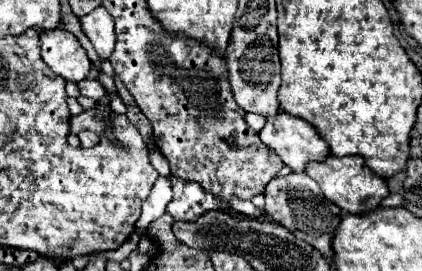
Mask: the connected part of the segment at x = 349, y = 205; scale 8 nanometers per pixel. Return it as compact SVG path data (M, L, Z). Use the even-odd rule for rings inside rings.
M326 156L326 160L322 162L310 162L304 168L304 172L318 182L318 186L322 188L322 194L328 200L332 200L336 206L352 214L362 214L378 208L380 200L388 194L386 182L366 166L362 156L342 156L342 158Z

